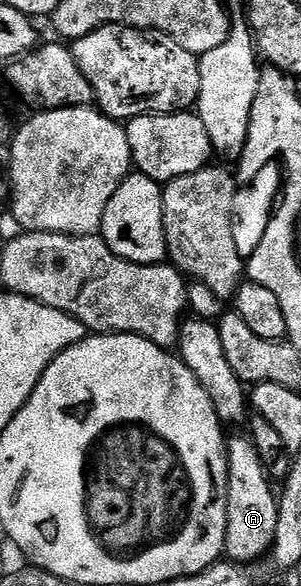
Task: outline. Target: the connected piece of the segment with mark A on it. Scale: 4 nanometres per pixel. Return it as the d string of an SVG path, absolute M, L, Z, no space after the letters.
M231 435L227 439L226 461L228 462L228 486L226 487L226 529L224 530L226 551L224 556L227 561L250 566L253 565L253 560L258 560L261 556L263 559L274 547L276 522L278 521L278 496L276 495L275 485L270 477L266 475L260 454L249 435Z

